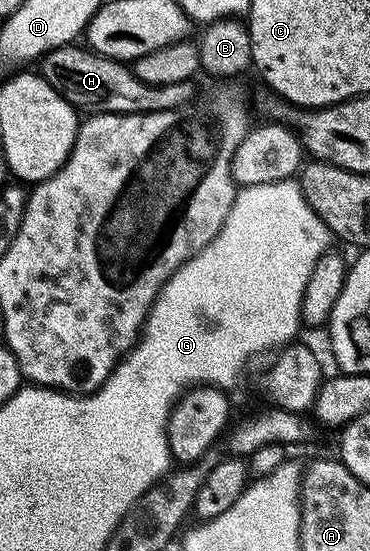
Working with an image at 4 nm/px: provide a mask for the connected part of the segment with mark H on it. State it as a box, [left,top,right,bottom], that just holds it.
[38,42,197,116]

